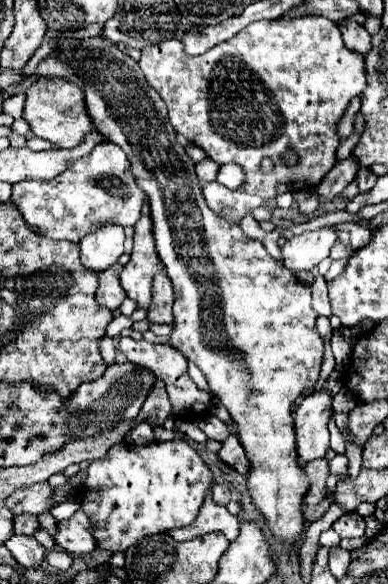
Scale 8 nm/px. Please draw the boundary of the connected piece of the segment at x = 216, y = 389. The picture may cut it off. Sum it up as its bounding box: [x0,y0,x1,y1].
[54,36,324,544]

